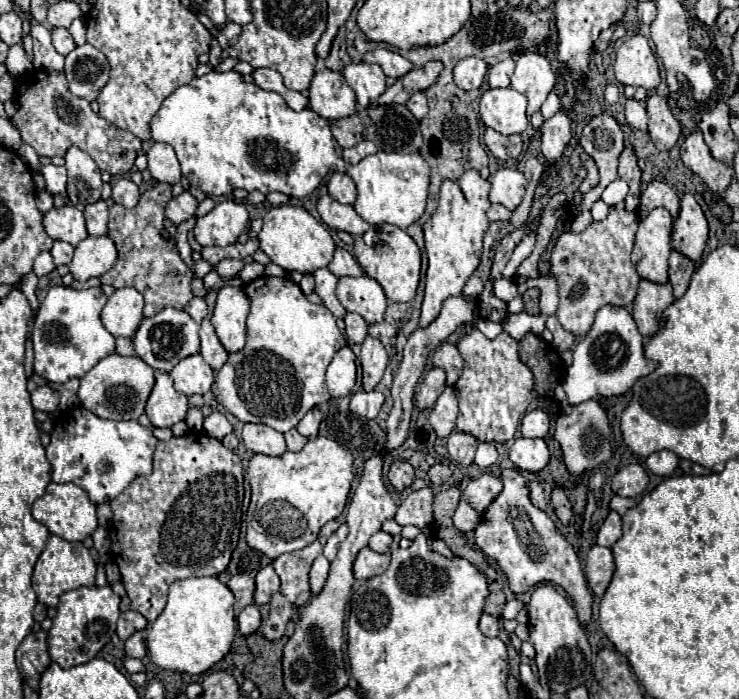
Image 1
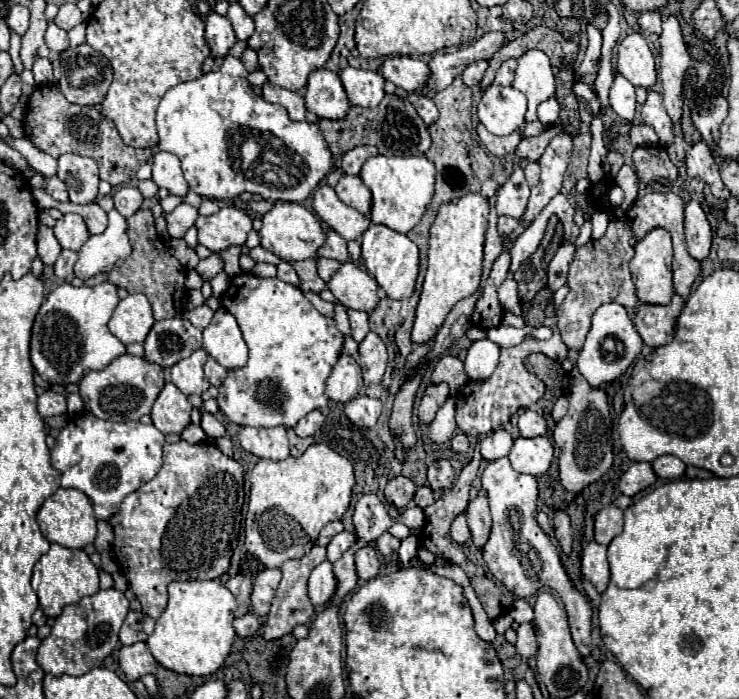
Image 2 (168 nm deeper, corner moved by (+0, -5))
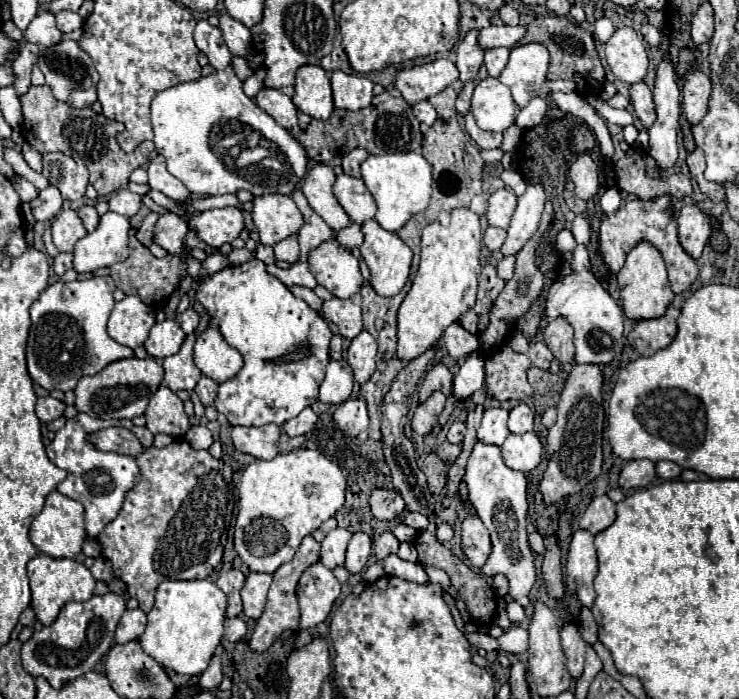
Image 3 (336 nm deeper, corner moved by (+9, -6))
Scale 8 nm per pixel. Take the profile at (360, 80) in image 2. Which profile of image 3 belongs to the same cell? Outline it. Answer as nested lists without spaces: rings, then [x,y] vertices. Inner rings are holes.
[[[333,71],[331,87],[333,87],[333,103],[337,109],[359,111],[371,105],[373,83],[365,75],[349,75],[343,71]]]

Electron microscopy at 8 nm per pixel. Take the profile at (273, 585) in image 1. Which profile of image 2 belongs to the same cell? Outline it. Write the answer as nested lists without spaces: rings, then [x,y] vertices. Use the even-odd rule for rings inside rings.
[[[262,570],[256,580],[254,580],[254,590],[252,590],[252,612],[256,616],[266,616],[270,610],[270,604],[276,596],[276,588],[280,584],[282,572],[280,570]]]

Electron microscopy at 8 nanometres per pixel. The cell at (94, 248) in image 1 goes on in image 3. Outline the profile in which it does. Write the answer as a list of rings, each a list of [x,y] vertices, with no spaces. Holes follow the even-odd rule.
[[[107,211],[101,215],[101,221],[93,233],[87,233],[75,245],[73,253],[73,269],[77,273],[91,273],[101,267],[111,267],[113,263],[125,261],[129,257],[127,251],[127,233],[129,219]]]

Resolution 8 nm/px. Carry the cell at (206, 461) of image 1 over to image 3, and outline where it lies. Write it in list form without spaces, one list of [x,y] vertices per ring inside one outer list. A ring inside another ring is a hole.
[[[109,427],[91,435],[91,441],[103,451],[131,455],[139,463],[141,481],[133,487],[131,493],[125,495],[119,515],[105,525],[105,529],[99,535],[99,543],[103,547],[103,557],[107,557],[113,565],[115,577],[119,577],[127,585],[129,595],[139,601],[139,609],[149,613],[155,603],[155,589],[161,581],[205,579],[221,563],[225,533],[233,515],[233,471],[221,459],[211,457],[209,451],[193,449],[185,439],[175,439],[171,445],[163,449],[143,449],[129,429]]]

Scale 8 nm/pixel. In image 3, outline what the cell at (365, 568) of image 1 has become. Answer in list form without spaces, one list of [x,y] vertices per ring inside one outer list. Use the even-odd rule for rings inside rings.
[[[355,533],[353,539],[349,541],[347,547],[347,559],[345,559],[345,569],[349,573],[361,573],[367,567],[371,555],[371,539],[365,533]]]

